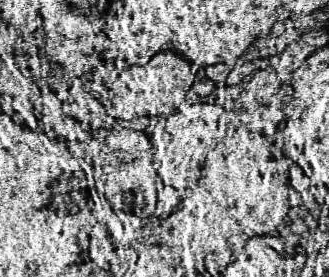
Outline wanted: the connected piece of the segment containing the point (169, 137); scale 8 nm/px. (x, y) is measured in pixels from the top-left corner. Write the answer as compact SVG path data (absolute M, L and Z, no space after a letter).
M210 102L188 104L172 112L170 116L158 120L152 134L152 146L154 146L152 162L162 182L174 188L190 186L196 180L208 152L216 147L220 138L224 136L226 128L228 128L228 114L220 104L210 104Z

